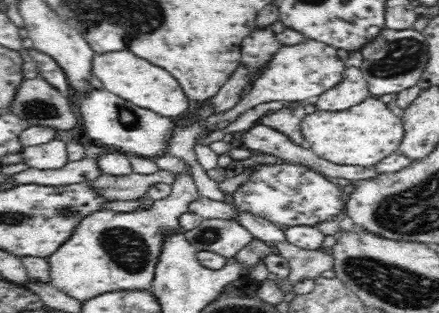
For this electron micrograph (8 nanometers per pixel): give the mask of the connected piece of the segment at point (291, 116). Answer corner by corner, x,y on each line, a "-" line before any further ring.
313,100
306,101
302,105
296,105
296,107
285,107
266,113
260,117
258,123
284,132
284,135
288,136
292,142
306,148
307,145
303,139
300,124
305,115
315,111
318,111
318,108
315,107

